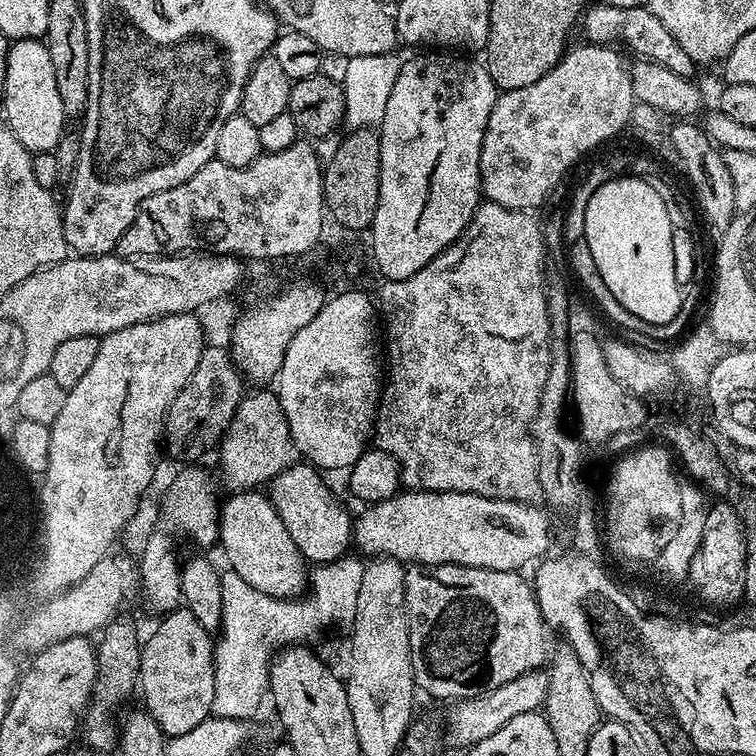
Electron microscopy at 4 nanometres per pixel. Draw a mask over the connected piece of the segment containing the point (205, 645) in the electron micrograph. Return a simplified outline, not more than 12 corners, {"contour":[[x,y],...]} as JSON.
{"contour":[[180,606],[143,641],[138,692],[165,737],[213,715],[213,637]]}

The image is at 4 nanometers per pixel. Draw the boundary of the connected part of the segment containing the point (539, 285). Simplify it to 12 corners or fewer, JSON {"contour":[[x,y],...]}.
{"contour":[[481,203],[384,280],[403,487],[541,499],[535,215]]}

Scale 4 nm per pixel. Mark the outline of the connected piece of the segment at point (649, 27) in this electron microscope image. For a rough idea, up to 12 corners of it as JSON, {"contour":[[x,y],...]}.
{"contour":[[600,2],[582,16],[583,39],[695,77],[698,65],[647,6]]}

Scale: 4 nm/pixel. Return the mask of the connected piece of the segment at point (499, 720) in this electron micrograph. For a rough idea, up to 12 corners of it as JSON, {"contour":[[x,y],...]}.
{"contour":[[547,671],[527,672],[498,690],[458,700],[442,736],[467,750],[535,712]]}

